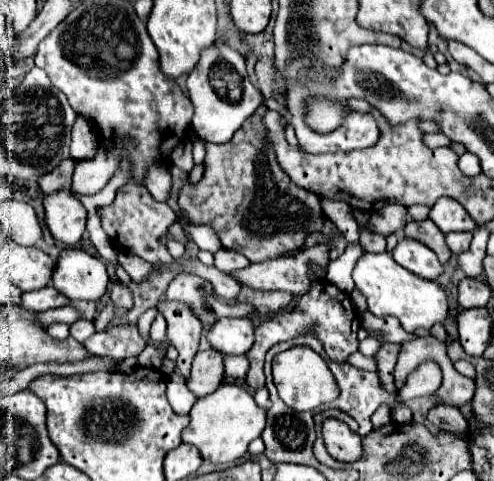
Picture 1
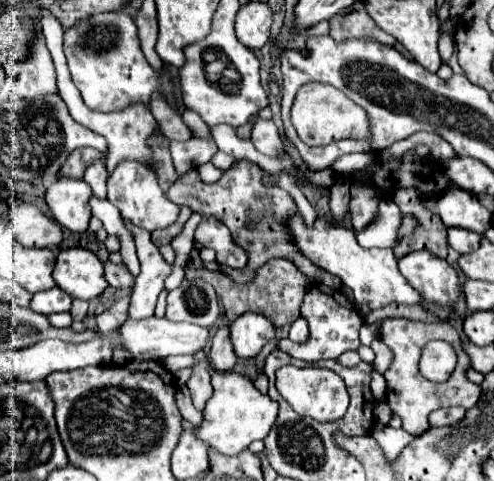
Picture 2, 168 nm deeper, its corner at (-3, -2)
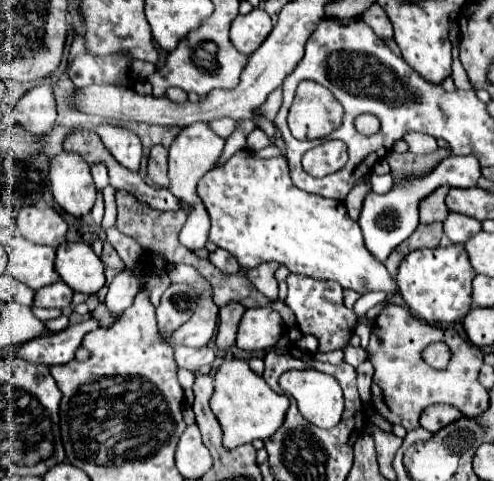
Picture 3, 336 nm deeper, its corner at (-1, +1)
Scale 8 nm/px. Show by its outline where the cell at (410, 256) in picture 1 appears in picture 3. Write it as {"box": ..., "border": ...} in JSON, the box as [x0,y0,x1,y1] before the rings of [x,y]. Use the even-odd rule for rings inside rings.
{"box":[395,244,475,322],"border":[[[463,244],[447,248],[421,248],[403,258],[395,276],[407,306],[427,322],[457,322],[471,310],[471,280],[475,270],[469,264]]]}

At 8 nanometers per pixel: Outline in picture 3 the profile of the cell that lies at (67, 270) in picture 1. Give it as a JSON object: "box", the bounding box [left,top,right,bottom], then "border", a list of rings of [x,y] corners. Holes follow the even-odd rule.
{"box":[55,242,105,294],"border":[[[61,242],[55,258],[61,280],[75,292],[97,294],[105,284],[103,262],[89,244]]]}

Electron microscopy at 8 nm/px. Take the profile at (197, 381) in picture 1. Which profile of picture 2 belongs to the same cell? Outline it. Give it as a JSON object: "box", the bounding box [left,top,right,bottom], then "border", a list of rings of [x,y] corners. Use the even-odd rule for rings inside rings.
{"box":[209,327,237,371],"border":[[[229,327],[217,329],[217,333],[213,335],[213,341],[211,341],[209,357],[211,357],[213,369],[217,369],[217,371],[231,371],[235,367],[237,355],[235,355],[231,339],[229,339]]]}

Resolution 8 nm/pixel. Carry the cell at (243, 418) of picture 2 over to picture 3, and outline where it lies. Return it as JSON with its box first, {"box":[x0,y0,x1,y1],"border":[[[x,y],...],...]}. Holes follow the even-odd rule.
{"box":[211,360,289,450],"border":[[[225,360],[215,372],[215,392],[211,396],[211,410],[221,424],[225,450],[235,450],[237,446],[249,444],[255,438],[269,438],[283,422],[285,410],[289,408],[289,398],[275,394],[267,382],[257,376],[243,360]]]}

